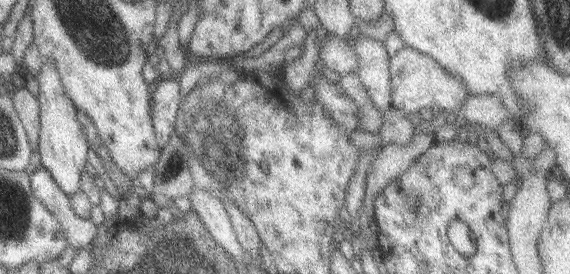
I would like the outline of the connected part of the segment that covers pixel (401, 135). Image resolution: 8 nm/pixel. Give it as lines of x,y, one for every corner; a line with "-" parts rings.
392,106
380,113
382,114
381,128
377,132
379,140
381,140
380,146
407,144
415,132
411,121
407,117
401,116

